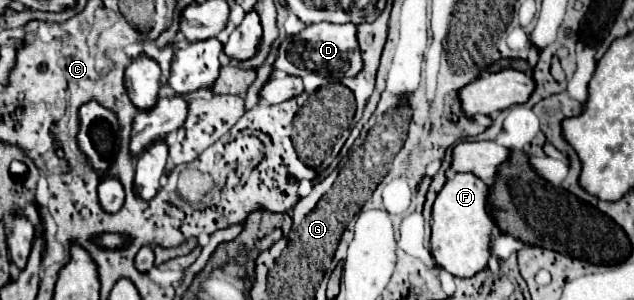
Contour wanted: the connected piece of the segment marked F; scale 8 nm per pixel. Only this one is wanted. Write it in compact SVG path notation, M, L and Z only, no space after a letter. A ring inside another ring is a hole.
M471 173L449 175L443 189L437 193L433 203L431 219L431 255L435 263L455 275L455 277L473 277L485 269L489 259L489 241L499 235L495 221L487 211L487 185Z

